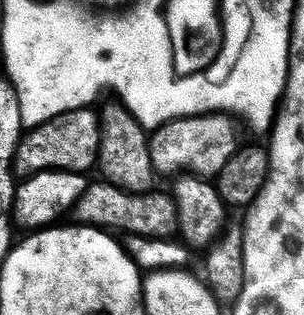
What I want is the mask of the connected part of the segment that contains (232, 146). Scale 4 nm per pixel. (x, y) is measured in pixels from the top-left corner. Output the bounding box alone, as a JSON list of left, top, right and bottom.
[149,115,239,179]

